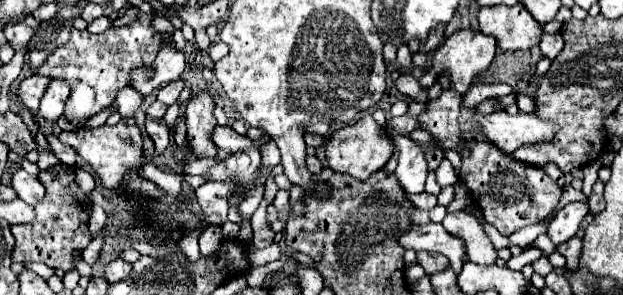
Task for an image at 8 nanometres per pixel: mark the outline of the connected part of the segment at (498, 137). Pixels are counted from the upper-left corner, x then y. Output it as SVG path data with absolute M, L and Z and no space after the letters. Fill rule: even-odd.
M506 111L492 113L488 117L474 117L476 131L480 137L490 139L500 151L512 155L522 145L542 143L556 135L558 127L550 119L540 119L536 113L522 113L510 115Z

